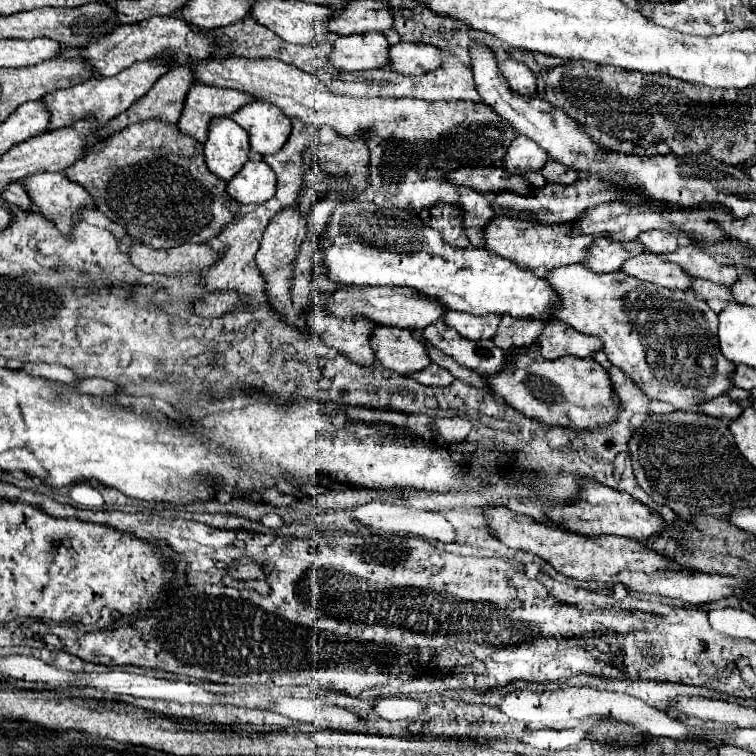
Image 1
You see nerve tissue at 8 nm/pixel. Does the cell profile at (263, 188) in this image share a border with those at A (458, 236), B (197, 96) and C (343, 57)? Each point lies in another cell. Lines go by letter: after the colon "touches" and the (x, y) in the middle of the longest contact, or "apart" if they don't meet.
A: apart
B: apart
C: apart

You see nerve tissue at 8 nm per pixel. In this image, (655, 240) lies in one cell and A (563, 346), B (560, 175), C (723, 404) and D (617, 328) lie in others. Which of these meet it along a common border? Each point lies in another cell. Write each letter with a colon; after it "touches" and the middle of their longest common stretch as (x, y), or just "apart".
A: apart
B: apart
C: apart
D: apart

